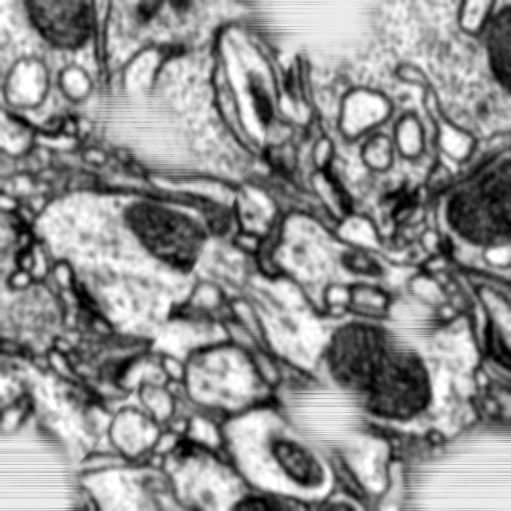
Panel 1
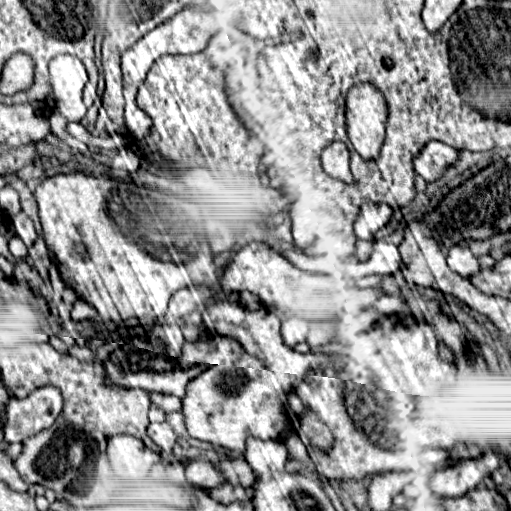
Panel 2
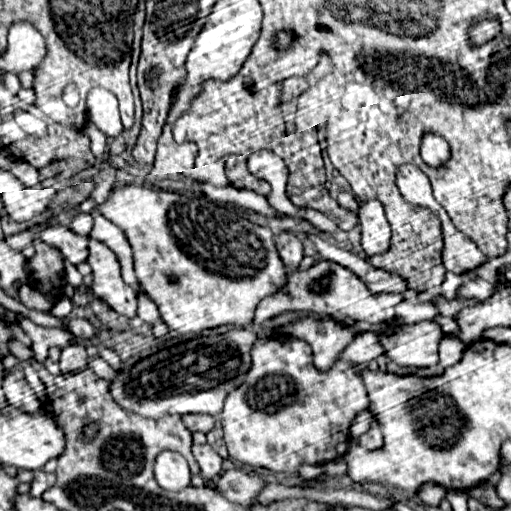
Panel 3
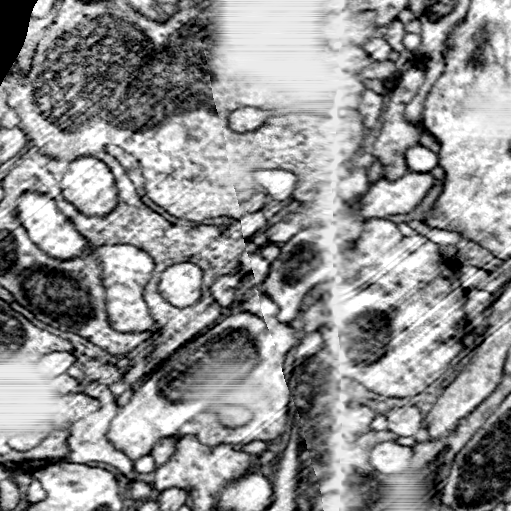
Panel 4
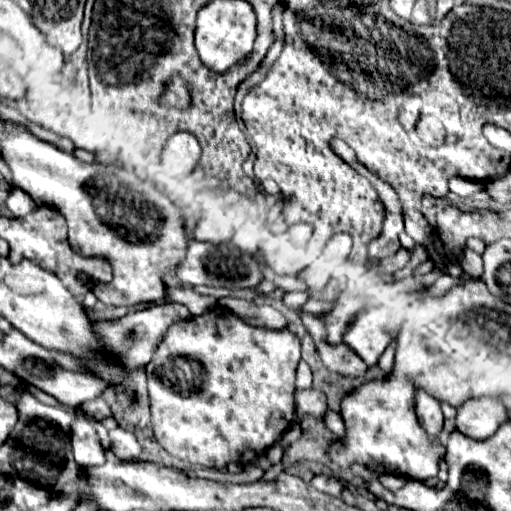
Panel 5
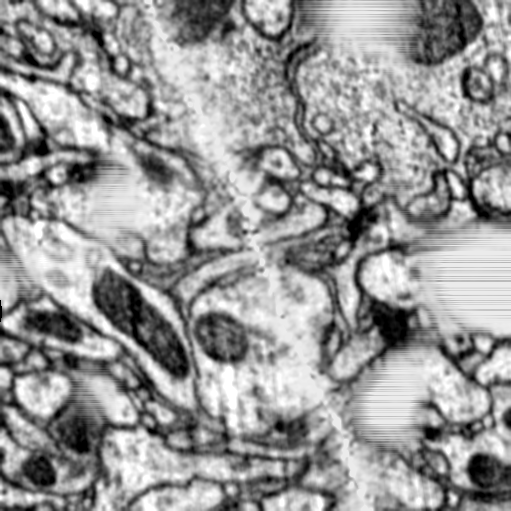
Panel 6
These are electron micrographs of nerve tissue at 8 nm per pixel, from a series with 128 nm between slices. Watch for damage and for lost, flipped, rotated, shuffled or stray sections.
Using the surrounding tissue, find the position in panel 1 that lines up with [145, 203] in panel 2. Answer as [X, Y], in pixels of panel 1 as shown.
[154, 213]

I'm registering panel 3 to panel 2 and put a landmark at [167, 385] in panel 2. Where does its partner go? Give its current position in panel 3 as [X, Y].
[211, 399]

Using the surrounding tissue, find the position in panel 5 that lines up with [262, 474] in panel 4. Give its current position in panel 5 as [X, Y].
[64, 309]

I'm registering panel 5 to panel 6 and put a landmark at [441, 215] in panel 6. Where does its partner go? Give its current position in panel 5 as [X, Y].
[390, 262]

